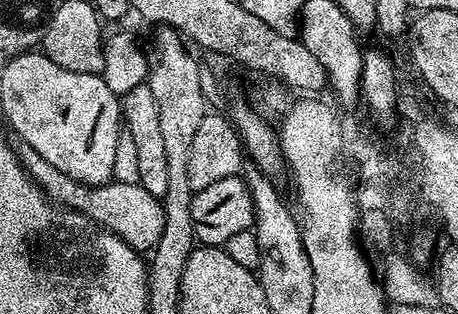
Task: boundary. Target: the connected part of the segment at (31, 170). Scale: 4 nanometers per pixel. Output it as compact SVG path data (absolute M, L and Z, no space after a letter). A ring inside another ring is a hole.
M19 142L16 147L20 165L41 190L44 196L59 208L74 212L94 221L96 226L115 234L138 253L156 248L165 225L163 202L152 195L139 182L126 183L119 179L101 185L84 185L70 179L52 163L46 162L29 144ZM82 214L82 215L81 215Z

